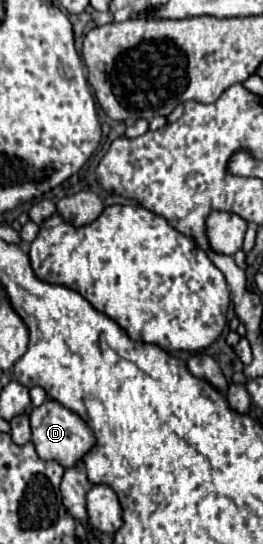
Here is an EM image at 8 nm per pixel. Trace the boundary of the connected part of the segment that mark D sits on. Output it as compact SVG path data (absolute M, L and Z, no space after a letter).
M45 401L41 407L35 407L29 417L33 429L33 445L43 461L57 461L65 469L75 467L79 461L83 461L83 455L95 447L95 433L89 429L89 425L79 415L61 407L57 401Z

